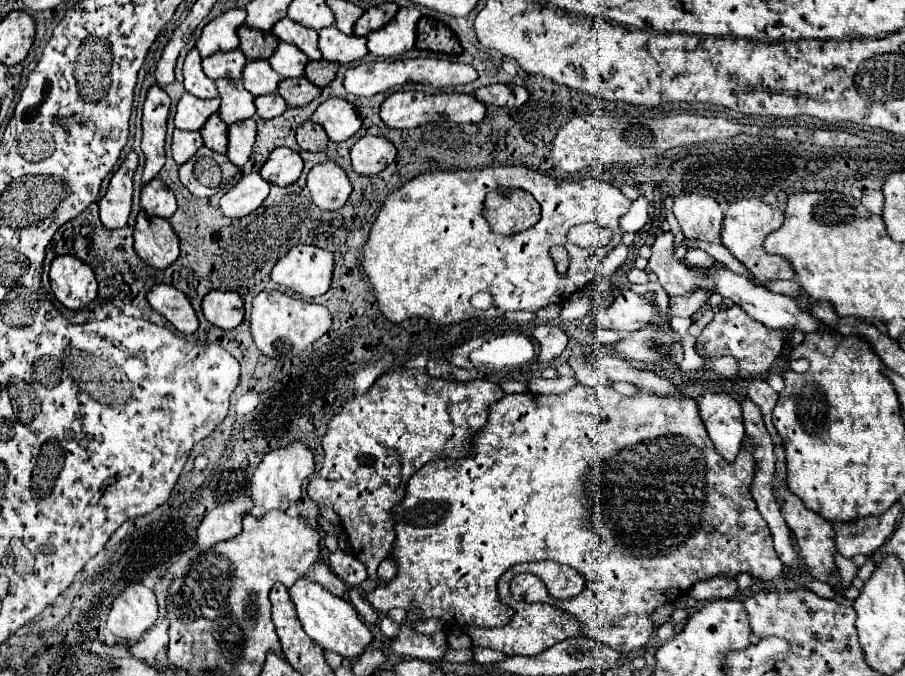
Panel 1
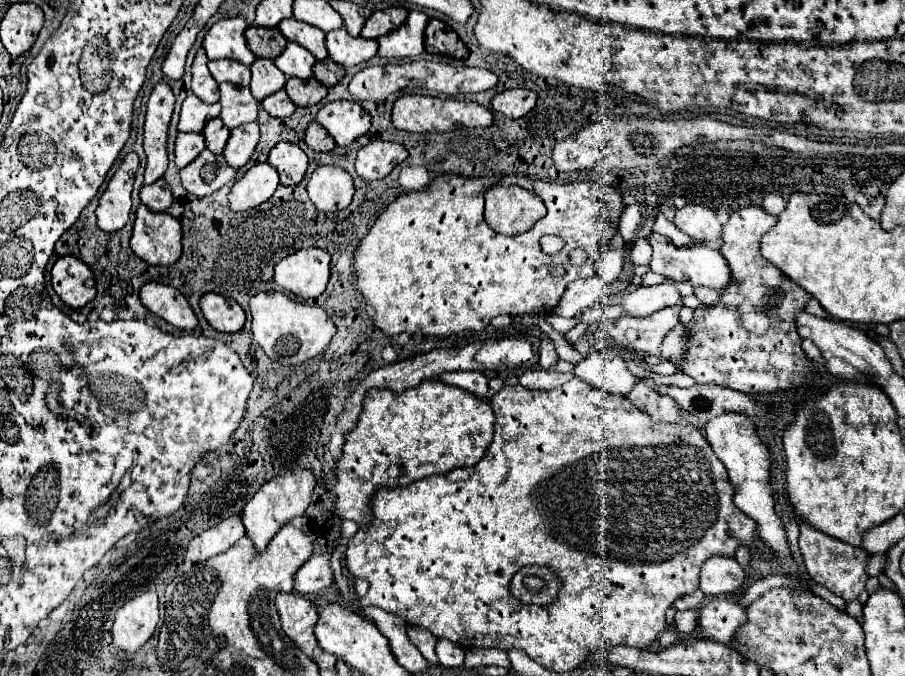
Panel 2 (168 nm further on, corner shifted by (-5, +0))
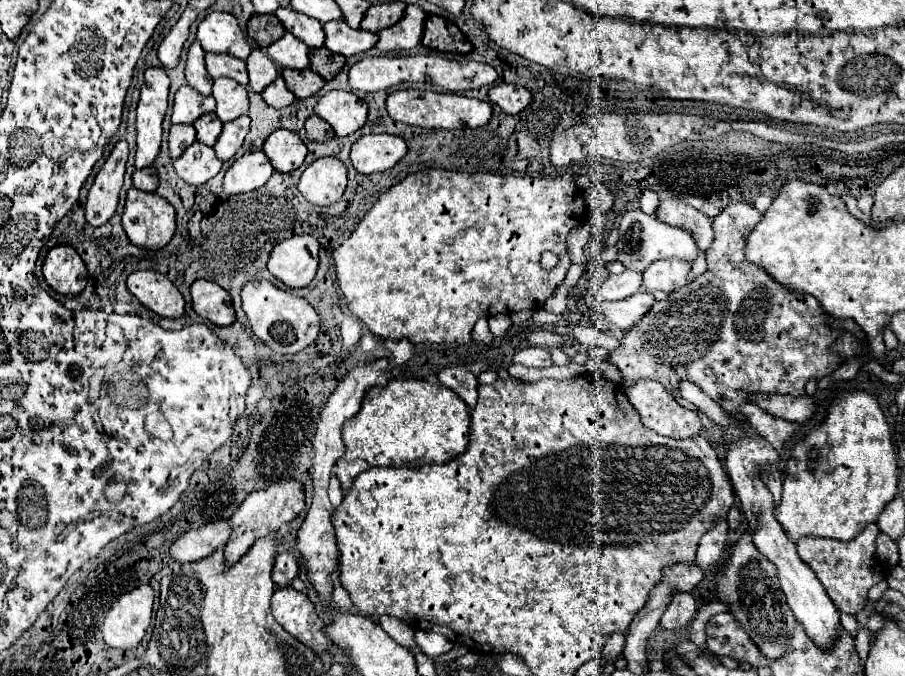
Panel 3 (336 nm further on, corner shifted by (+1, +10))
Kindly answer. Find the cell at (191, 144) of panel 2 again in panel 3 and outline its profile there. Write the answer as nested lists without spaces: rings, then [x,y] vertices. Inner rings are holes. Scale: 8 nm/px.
[[[182,124],[182,126],[172,126],[170,128],[170,156],[172,160],[176,160],[184,148],[188,148],[190,144],[196,142],[196,132],[194,132],[194,126],[188,126],[188,124]]]

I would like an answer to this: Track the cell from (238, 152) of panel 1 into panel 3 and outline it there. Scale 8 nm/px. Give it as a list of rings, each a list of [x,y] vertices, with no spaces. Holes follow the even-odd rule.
[[[240,116],[232,122],[226,122],[222,128],[222,134],[218,136],[218,140],[214,144],[216,156],[220,156],[220,160],[230,160],[242,146],[242,142],[248,134],[248,128],[250,128],[248,116]]]

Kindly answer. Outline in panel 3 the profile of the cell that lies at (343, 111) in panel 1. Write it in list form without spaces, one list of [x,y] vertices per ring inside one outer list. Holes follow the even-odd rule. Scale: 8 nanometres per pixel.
[[[332,90],[316,102],[314,114],[326,120],[334,128],[336,136],[348,136],[364,126],[368,106],[352,92]]]

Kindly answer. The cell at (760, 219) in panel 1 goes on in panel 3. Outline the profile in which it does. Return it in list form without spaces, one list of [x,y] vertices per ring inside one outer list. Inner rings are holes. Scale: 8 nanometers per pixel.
[[[730,202],[712,222],[714,242],[706,250],[706,272],[684,288],[672,292],[668,300],[656,302],[650,314],[646,314],[644,320],[640,320],[626,332],[620,348],[612,350],[610,360],[618,366],[624,388],[640,378],[658,380],[668,392],[678,390],[680,380],[698,384],[728,414],[746,416],[748,424],[780,452],[784,448],[784,442],[798,430],[798,426],[794,422],[766,414],[756,404],[750,404],[742,394],[770,392],[802,396],[804,386],[810,378],[824,378],[842,364],[842,358],[830,350],[830,346],[840,338],[842,330],[834,330],[826,324],[826,320],[822,318],[822,306],[816,298],[792,292],[782,284],[776,284],[776,280],[768,280],[760,266],[746,260],[746,236],[754,230],[760,218],[762,212],[758,212],[752,204]]]

